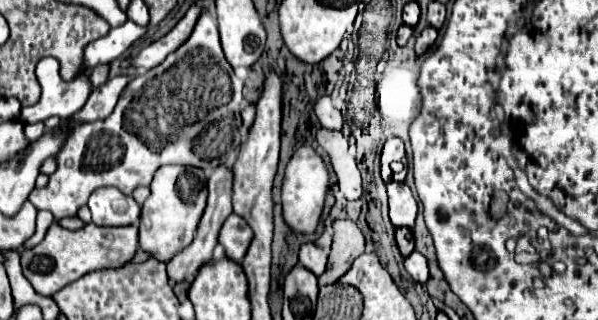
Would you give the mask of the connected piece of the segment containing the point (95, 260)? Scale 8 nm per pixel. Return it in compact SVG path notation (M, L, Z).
M52 223L46 233L46 239L34 249L24 251L20 255L20 261L22 261L22 271L26 279L32 283L32 287L38 293L56 293L90 271L124 267L134 259L136 251L138 251L138 227L134 225L100 227L100 225L88 223L78 231L68 231L68 229L62 229L58 223Z

